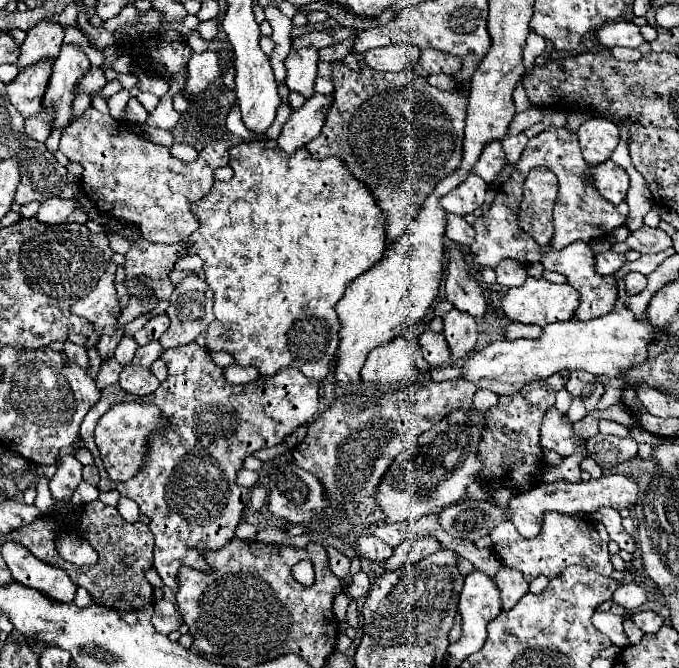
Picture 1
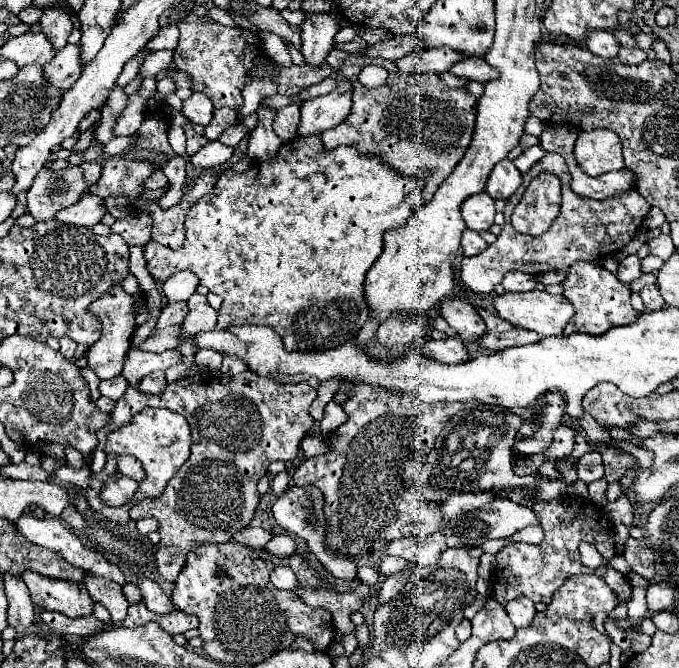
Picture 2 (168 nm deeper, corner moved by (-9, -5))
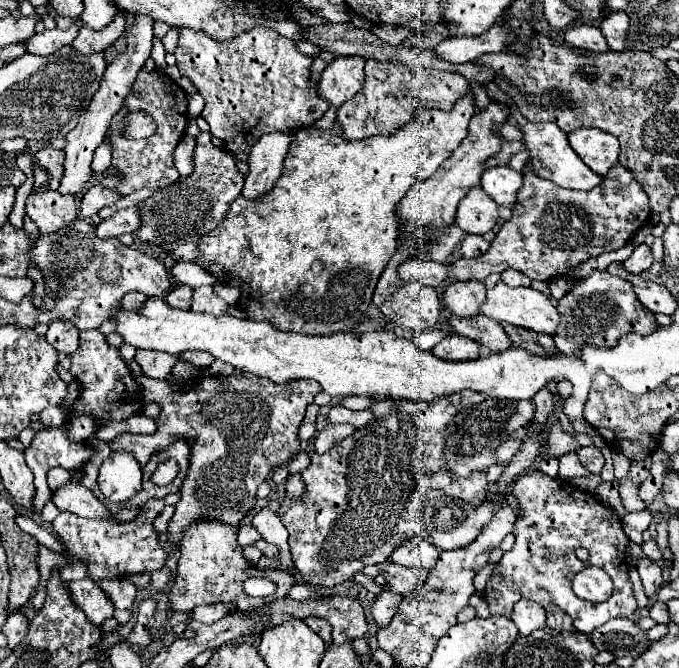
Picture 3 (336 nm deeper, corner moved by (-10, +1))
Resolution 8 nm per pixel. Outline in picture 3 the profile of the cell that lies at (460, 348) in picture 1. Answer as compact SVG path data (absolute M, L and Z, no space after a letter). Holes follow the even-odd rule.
M481 280L455 282L445 288L443 304L445 310L459 318L473 318L481 314L481 304L485 302L485 284Z

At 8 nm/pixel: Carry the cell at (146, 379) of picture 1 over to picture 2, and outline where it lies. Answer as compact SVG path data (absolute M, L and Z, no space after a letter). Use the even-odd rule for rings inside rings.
M152 372L142 380L142 384L138 384L138 390L142 390L144 394L160 394L164 388L166 388L164 372Z

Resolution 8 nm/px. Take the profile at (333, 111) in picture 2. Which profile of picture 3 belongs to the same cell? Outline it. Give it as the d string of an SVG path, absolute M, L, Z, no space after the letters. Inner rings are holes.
M339 56L331 62L317 84L317 92L331 108L341 108L363 86L365 60L359 56Z

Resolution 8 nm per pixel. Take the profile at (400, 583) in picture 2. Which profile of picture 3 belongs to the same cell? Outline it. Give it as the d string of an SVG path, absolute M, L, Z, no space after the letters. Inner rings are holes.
M381 590L377 594L377 598L371 604L371 614L377 626L385 626L393 618L399 602L401 602L401 594L395 594L393 590Z

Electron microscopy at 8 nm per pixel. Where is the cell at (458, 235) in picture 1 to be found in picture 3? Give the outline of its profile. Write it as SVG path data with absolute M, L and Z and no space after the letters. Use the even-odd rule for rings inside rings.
M467 234L463 244L461 244L461 252L463 252L465 258L481 256L487 248L489 248L489 242L483 236L479 236L479 234Z

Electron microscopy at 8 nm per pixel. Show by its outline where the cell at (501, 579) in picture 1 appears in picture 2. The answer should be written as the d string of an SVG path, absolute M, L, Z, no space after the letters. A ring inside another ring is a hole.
M518 596L516 600L506 604L506 612L516 628L526 628L534 618L536 608L534 608L532 600L528 600L526 596Z

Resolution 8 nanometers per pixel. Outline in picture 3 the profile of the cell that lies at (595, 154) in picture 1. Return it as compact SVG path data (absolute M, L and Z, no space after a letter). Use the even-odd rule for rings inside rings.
M577 128L569 134L571 148L599 176L607 174L619 158L619 140L599 128Z

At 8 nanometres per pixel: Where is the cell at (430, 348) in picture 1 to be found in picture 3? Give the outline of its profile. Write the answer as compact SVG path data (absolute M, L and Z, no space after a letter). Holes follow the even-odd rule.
M449 334L445 336L433 350L437 358L451 360L451 362L463 362L463 360L475 360L481 356L481 348L475 340L459 334Z

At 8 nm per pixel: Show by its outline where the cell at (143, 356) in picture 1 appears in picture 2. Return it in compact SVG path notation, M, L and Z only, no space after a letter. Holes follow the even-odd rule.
M130 350L126 354L122 376L128 380L130 386L138 386L138 382L156 370L166 370L174 364L182 362L182 354L178 350L166 350L162 354L142 352L142 350Z

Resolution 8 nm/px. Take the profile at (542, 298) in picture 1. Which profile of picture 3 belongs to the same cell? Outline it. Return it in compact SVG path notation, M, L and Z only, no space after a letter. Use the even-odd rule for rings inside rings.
M497 282L495 288L487 290L487 300L481 306L481 312L493 320L511 322L513 326L523 326L523 328L547 332L547 334L555 334L555 330L559 326L557 300L553 296L547 296L547 294L533 290L533 288L511 288L503 282Z

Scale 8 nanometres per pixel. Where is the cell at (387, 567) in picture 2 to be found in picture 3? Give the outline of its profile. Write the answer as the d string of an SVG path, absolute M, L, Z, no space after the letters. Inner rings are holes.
M387 560L385 564L385 576L389 580L391 590L399 592L401 596L407 596L411 590L419 588L427 580L427 572L419 568L405 568L401 564L395 564L393 560Z

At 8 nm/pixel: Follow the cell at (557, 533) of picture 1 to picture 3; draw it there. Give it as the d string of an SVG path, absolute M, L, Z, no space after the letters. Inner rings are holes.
M539 468L517 476L511 492L521 506L521 518L513 528L517 538L515 546L501 556L483 592L491 614L509 616L515 602L527 598L541 604L543 608L559 606L573 618L575 630L589 634L603 626L607 620L617 616L631 616L637 610L625 564L629 540L615 510L605 506L593 494L579 490L577 486L561 484L549 478ZM579 546L589 550L589 560L583 562L575 556L575 548ZM587 566L599 566L611 576L615 590L607 602L596 604L581 600L573 594L571 578L577 570L583 570Z

